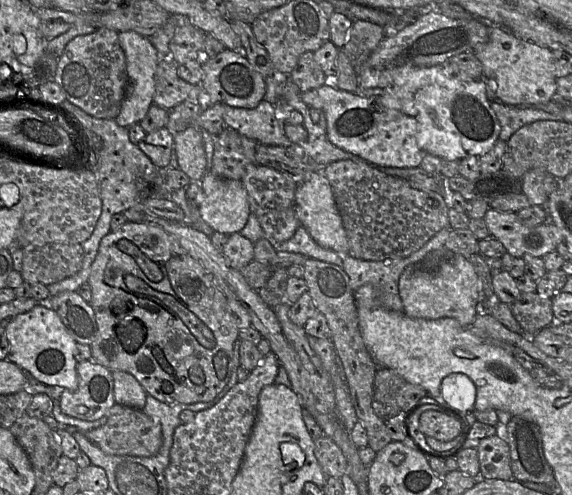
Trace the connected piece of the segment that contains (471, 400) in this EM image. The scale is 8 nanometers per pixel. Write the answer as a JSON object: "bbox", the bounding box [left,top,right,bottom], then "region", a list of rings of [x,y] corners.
{"bbox":[428,373,477,437],"region":[[[462,373],[447,375],[440,385],[440,396],[430,398],[428,403],[434,403],[445,408],[446,412],[451,410],[460,412],[461,415],[469,412],[470,415],[464,422],[466,437],[470,427],[477,421],[473,411],[475,410],[476,389],[473,382]]]}

